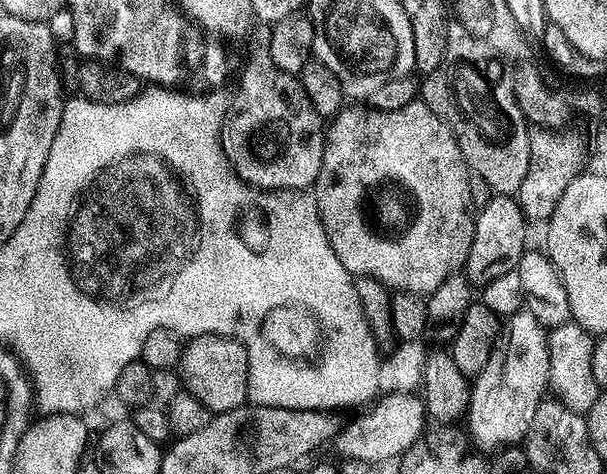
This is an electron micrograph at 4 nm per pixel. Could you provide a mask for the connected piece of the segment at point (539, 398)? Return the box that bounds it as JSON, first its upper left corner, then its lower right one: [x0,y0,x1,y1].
[465,309,551,451]

